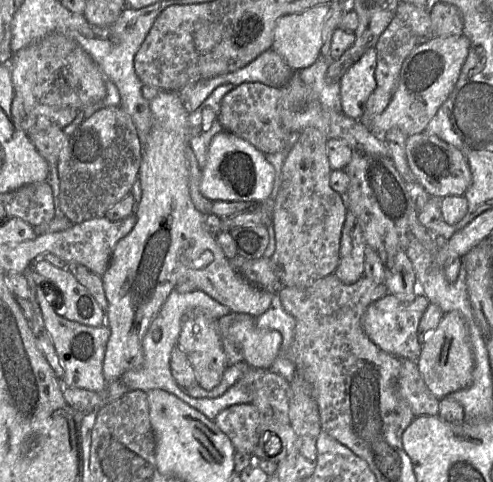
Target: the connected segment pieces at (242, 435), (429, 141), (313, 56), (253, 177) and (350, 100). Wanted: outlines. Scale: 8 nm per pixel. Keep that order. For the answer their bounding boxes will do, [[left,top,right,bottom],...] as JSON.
[[213,404,260,455],[406,132,472,196],[272,4,330,71],[200,130,275,204],[340,49,376,119]]

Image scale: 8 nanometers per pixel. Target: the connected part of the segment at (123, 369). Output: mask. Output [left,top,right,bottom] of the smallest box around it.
[101,91,274,382]

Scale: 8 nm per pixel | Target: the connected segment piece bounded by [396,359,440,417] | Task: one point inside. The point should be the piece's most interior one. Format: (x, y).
(410, 386)

